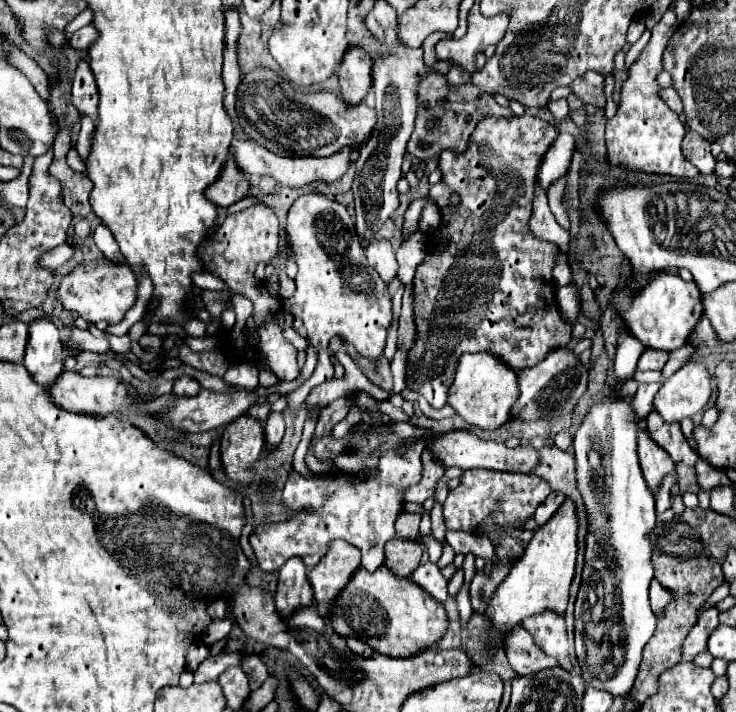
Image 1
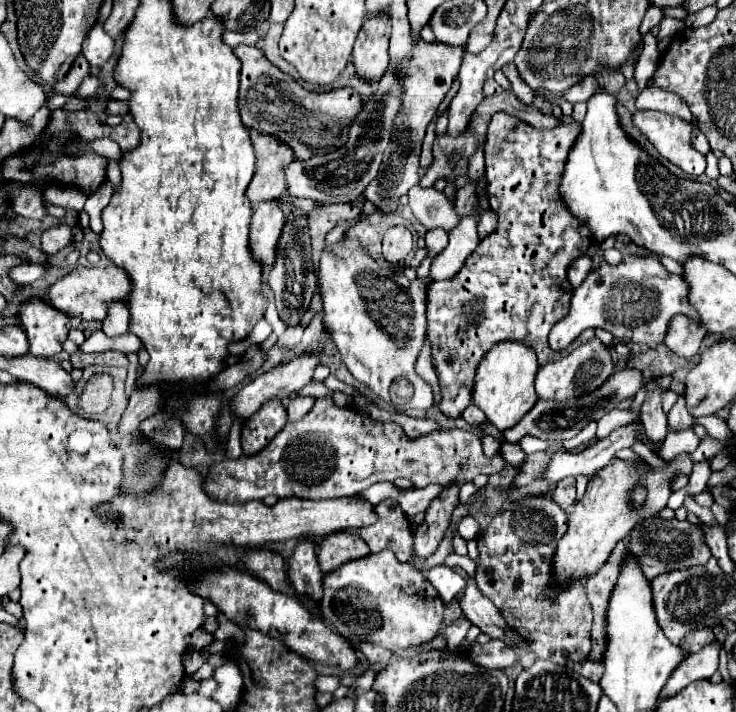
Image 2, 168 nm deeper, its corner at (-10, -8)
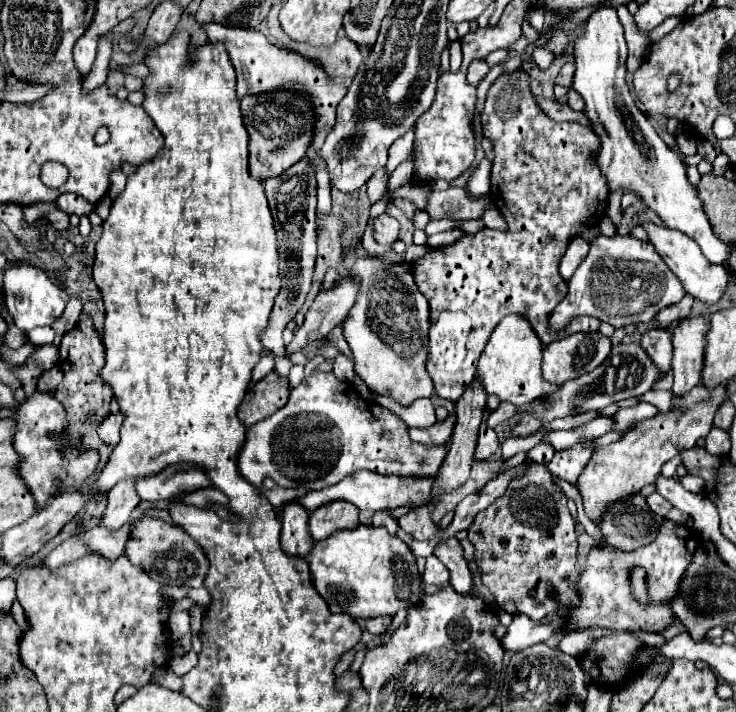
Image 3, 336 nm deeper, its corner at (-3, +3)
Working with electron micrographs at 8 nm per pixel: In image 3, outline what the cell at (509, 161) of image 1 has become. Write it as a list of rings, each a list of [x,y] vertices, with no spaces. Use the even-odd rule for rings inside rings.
[[[524,68],[502,74],[490,86],[482,110],[482,124],[484,136],[494,140],[496,152],[496,158],[492,162],[490,194],[498,210],[504,212],[508,230],[498,232],[484,228],[476,234],[464,234],[450,246],[426,246],[426,254],[412,264],[414,282],[430,302],[432,326],[426,368],[430,378],[434,380],[436,394],[452,402],[456,402],[474,380],[476,364],[488,342],[488,336],[504,316],[512,312],[528,316],[530,324],[544,344],[550,344],[574,332],[592,332],[600,326],[600,320],[596,318],[578,316],[576,320],[572,320],[572,324],[568,324],[568,328],[562,328],[560,334],[548,328],[548,316],[552,314],[552,308],[556,308],[556,304],[564,300],[564,292],[568,292],[568,284],[558,274],[558,264],[564,256],[562,250],[568,248],[570,238],[578,230],[590,224],[598,224],[608,206],[608,180],[604,180],[604,174],[596,164],[596,148],[600,148],[600,138],[578,122],[556,122],[544,116],[544,110],[536,104],[530,92],[530,76]]]

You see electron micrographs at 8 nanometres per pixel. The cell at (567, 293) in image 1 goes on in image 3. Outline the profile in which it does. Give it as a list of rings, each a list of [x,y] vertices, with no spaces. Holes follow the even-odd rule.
[[[614,234],[612,238],[598,236],[590,242],[588,256],[570,278],[568,296],[552,312],[550,326],[562,330],[574,316],[582,314],[608,322],[614,328],[650,322],[658,310],[680,302],[684,294],[680,280],[676,280],[674,272],[664,264],[650,242],[620,234]]]

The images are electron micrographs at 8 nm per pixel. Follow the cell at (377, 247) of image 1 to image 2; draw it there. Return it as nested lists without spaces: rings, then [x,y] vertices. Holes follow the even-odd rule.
[[[391,227],[383,237],[383,257],[387,263],[401,263],[413,249],[413,235],[407,227]]]

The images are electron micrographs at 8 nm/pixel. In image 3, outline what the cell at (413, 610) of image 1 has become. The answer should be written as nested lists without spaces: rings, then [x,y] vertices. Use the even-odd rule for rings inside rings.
[[[358,524],[354,530],[340,530],[326,540],[318,540],[312,546],[312,552],[306,556],[312,572],[312,582],[318,594],[330,604],[332,612],[348,612],[356,618],[374,618],[374,616],[394,616],[402,606],[412,606],[412,600],[420,598],[420,574],[416,568],[416,558],[408,544],[398,536],[392,536],[386,528],[374,528],[370,524]]]

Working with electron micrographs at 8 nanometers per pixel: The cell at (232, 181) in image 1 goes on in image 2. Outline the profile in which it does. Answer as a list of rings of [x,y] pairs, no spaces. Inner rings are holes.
[[[251,131],[251,143],[255,147],[257,163],[255,175],[247,187],[247,199],[251,203],[273,201],[285,193],[283,169],[293,161],[293,151],[275,137],[257,131]]]

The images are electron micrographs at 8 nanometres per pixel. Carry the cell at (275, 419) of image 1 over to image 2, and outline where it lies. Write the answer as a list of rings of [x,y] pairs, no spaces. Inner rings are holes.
[[[297,397],[297,399],[291,399],[289,407],[287,407],[287,419],[289,423],[295,423],[299,419],[303,419],[307,415],[307,411],[313,407],[313,397]]]

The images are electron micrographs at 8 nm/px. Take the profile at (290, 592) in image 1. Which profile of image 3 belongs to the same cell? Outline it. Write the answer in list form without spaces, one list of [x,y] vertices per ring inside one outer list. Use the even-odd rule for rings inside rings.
[[[288,502],[282,508],[282,548],[290,556],[306,556],[314,540],[308,530],[308,512],[304,512],[302,504]]]

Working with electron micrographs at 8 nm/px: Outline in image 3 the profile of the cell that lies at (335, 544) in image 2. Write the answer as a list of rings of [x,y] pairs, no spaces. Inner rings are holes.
[[[332,502],[324,508],[310,512],[310,534],[314,540],[324,540],[336,530],[356,528],[358,526],[358,508],[354,504]]]

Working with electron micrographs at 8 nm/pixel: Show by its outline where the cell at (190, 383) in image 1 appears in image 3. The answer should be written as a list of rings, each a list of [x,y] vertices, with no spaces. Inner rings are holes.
[[[134,478],[122,480],[108,492],[108,506],[104,510],[100,526],[108,528],[108,530],[118,530],[120,526],[124,526],[128,522],[130,512],[140,502],[136,488],[134,488],[134,482],[136,482]]]

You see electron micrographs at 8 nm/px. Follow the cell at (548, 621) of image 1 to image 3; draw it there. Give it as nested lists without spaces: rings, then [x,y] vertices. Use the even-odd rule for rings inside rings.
[[[530,462],[524,476],[514,478],[504,496],[482,510],[468,528],[468,538],[476,548],[476,562],[482,570],[482,582],[502,610],[540,620],[560,606],[580,602],[576,592],[576,524],[566,502],[548,466]]]

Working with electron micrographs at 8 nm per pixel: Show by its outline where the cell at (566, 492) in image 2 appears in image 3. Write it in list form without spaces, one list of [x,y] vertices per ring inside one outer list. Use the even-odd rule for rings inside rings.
[[[574,444],[562,452],[556,452],[552,462],[548,464],[548,468],[556,478],[562,478],[570,484],[576,484],[580,472],[588,464],[590,456],[592,456],[592,452],[588,448],[584,448],[582,444]]]

